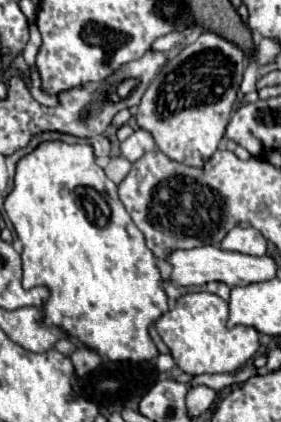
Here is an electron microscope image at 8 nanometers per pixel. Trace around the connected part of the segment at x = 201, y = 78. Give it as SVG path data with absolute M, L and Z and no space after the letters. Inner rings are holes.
M202 32L196 42L168 60L148 84L136 112L138 126L154 136L158 150L168 158L192 166L204 164L224 136L236 102L236 82L240 88L246 66L248 60L238 46L214 32Z

